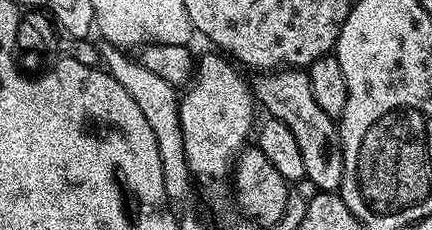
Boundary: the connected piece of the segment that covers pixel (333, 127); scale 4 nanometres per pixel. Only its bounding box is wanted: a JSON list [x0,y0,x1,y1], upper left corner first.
[249,70,343,193]

